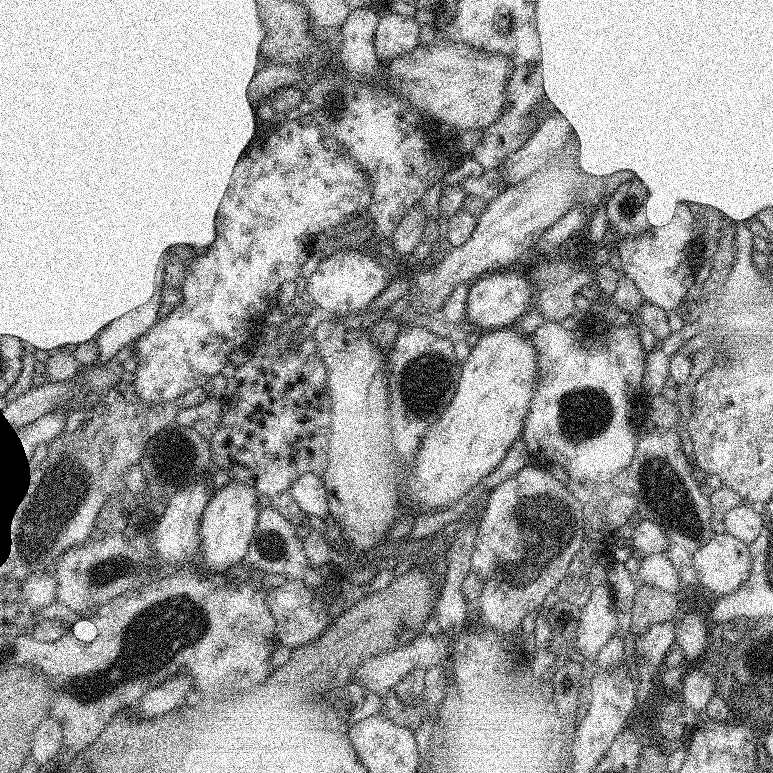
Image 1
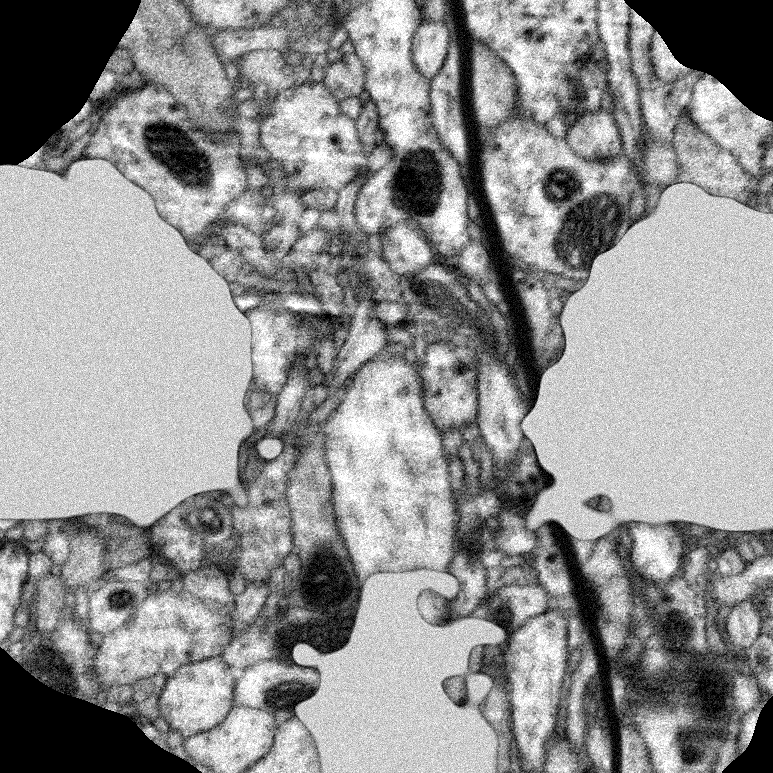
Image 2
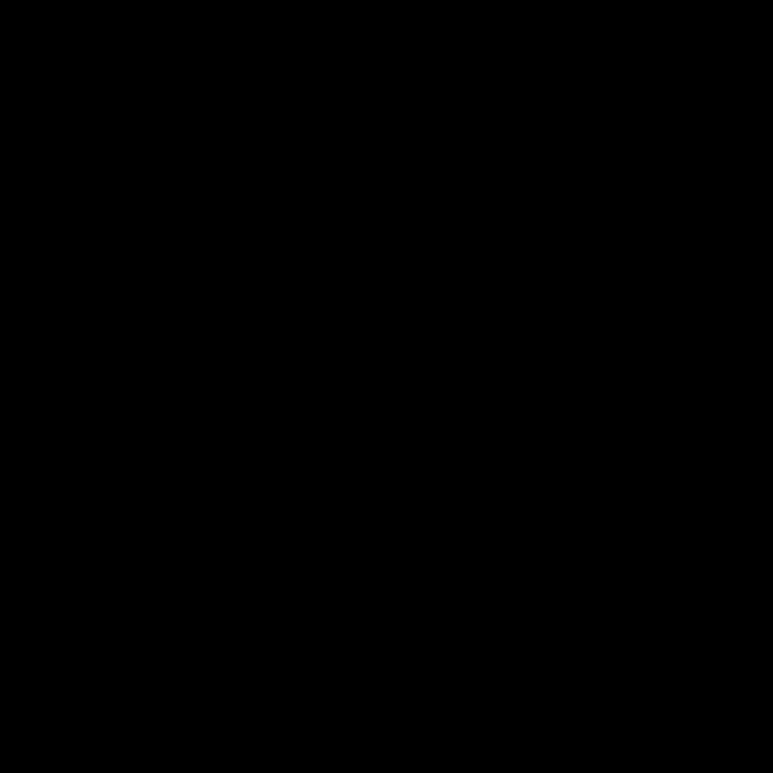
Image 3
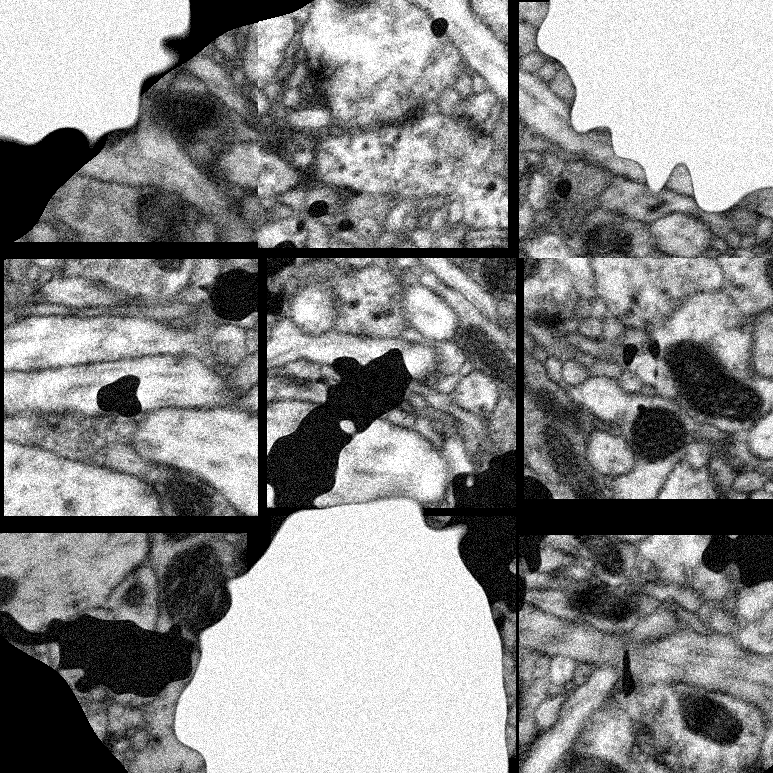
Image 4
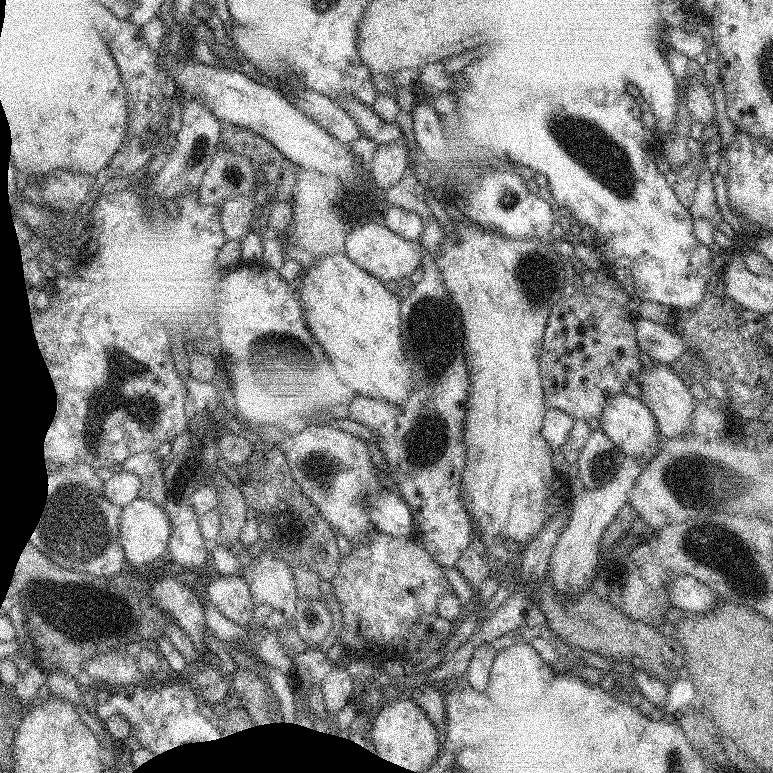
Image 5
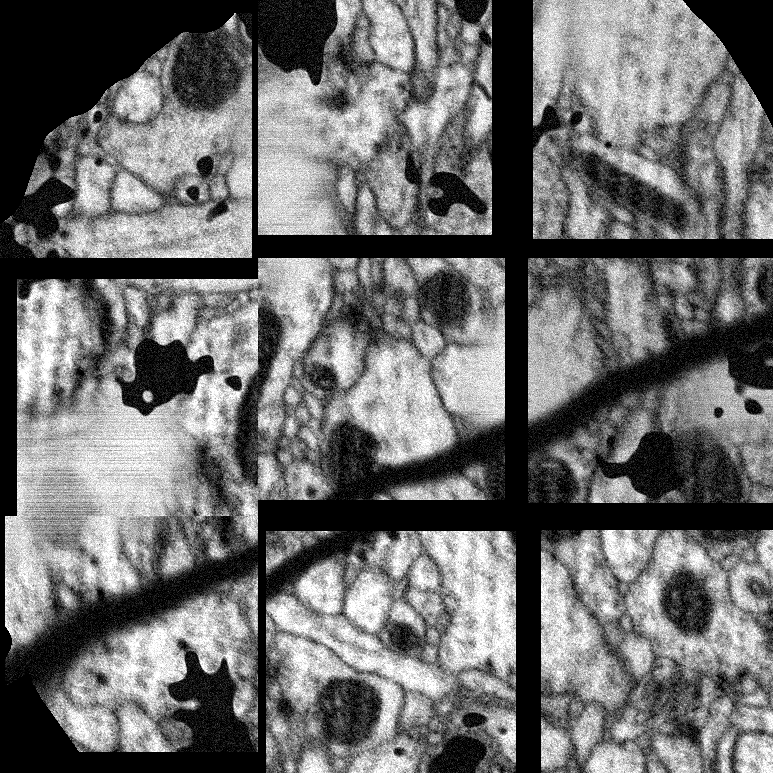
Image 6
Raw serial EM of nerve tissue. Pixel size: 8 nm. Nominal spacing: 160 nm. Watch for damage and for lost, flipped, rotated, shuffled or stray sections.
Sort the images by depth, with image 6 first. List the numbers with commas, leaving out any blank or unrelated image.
6, 5, 1, 2, 4

